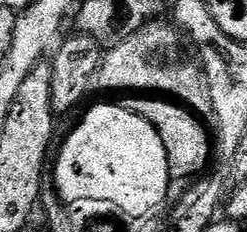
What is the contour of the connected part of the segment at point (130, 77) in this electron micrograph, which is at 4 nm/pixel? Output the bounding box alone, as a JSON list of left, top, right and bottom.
[96,20,213,118]

